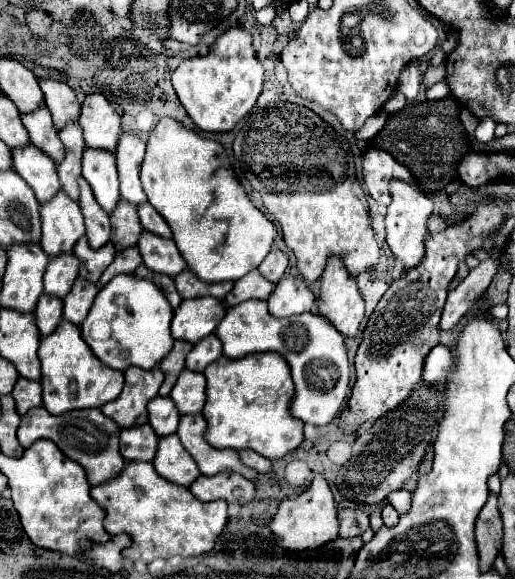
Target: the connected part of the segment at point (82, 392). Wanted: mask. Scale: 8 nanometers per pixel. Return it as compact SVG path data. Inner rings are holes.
M61 320L53 334L43 336L39 344L43 406L51 414L63 414L77 408L101 408L115 400L123 390L123 372L109 370L85 344L77 324Z

